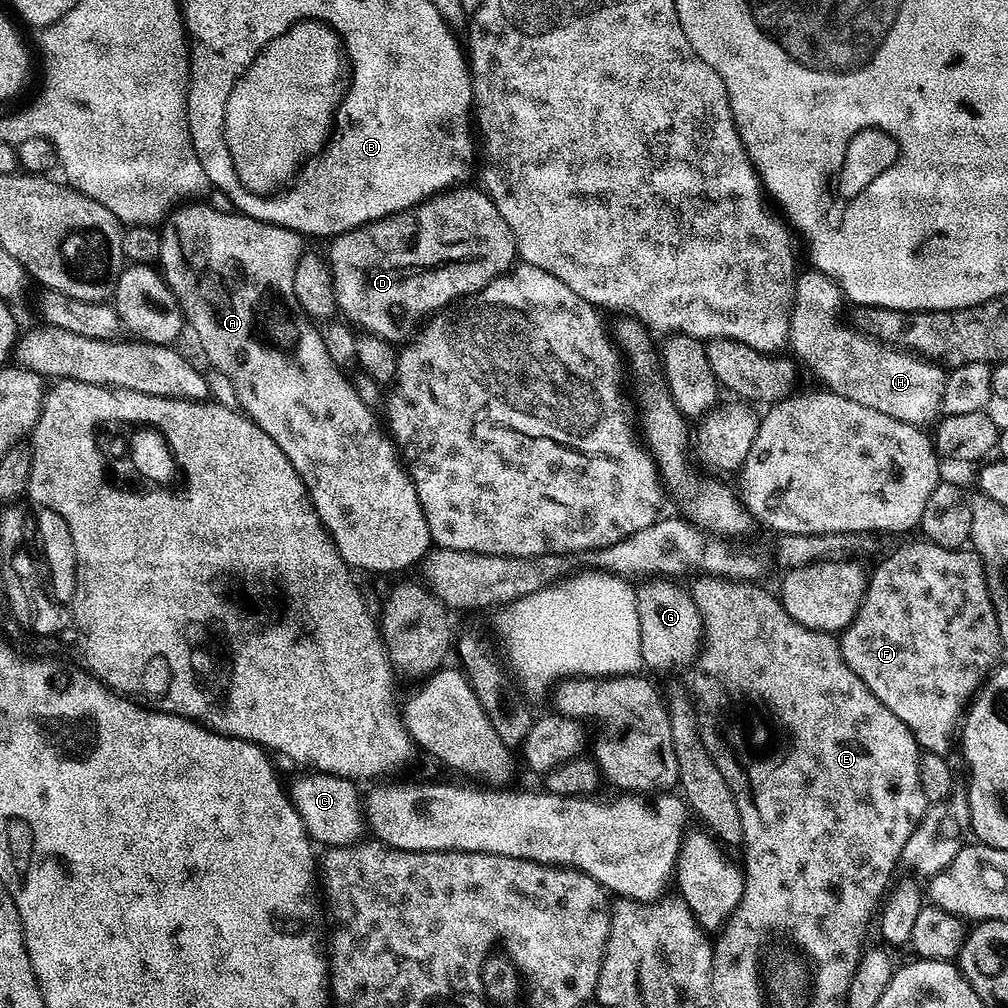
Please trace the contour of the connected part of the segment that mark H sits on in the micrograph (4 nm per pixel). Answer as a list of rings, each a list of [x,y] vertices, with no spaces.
[[[801,271],[796,277],[796,291],[792,297],[788,317],[790,352],[793,352],[824,383],[821,385],[827,391],[842,398],[850,398],[850,402],[859,402],[861,406],[870,406],[870,410],[890,414],[890,418],[898,418],[898,422],[927,426],[926,424],[933,419],[932,424],[941,415],[944,407],[944,392],[948,388],[945,369],[939,363],[894,343],[885,342],[859,327],[856,329],[848,324],[840,324],[836,316],[843,314],[844,303],[846,304],[846,297],[843,291],[828,277],[827,272]]]

